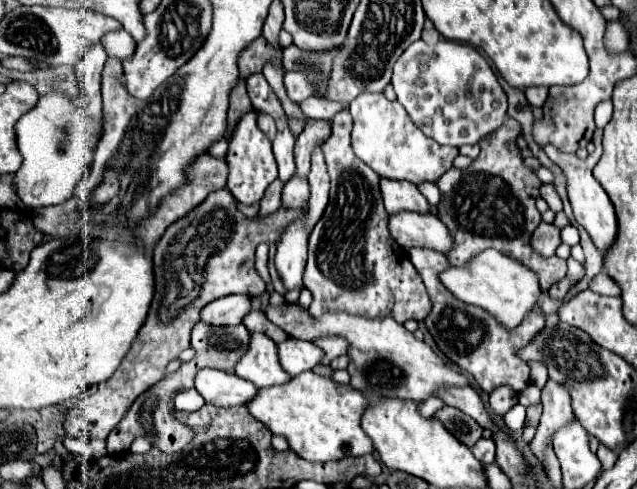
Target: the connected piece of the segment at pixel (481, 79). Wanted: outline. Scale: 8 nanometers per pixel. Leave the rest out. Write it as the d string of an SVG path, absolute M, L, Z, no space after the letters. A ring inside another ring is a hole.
M419 39L411 43L393 67L391 83L397 93L397 101L405 107L411 121L427 137L435 139L441 145L453 145L453 147L461 147L467 143L475 145L481 139L493 135L503 125L503 119L507 115L507 95L499 85L491 65L471 45L463 45L457 41L439 39L435 45L427 45L425 41Z

